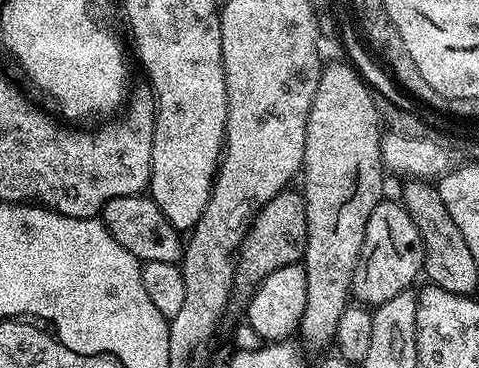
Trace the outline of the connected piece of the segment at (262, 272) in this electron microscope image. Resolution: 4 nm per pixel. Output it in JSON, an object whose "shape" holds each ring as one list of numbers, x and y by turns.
{"shape":[[286,188,278,196,274,196,274,200,267,202,252,221,238,255,234,287,237,299,251,298,252,293,262,284,262,280,270,276,270,272,278,272,278,268,283,266,303,263,308,243,306,204,303,193,299,189,292,189]]}

